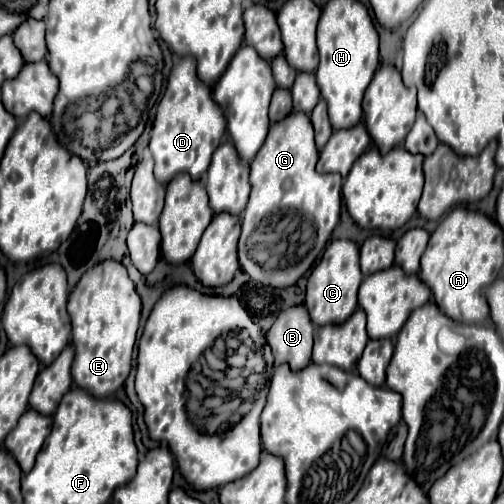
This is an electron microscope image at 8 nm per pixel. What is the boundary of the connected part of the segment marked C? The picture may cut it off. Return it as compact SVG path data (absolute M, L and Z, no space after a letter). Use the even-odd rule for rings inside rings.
M345 239L331 241L307 281L305 307L309 309L313 325L339 325L347 321L357 309L357 289L361 279L363 275L359 267L359 247L353 241Z

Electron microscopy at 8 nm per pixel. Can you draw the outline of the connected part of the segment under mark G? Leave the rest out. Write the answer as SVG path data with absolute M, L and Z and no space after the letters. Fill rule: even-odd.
M291 113L279 123L273 123L269 135L251 161L251 197L241 215L243 231L241 231L241 257L239 263L243 271L247 271L255 281L271 287L291 287L295 285L321 257L327 241L335 225L339 223L341 213L341 187L343 179L337 173L317 173L315 165L319 159L319 151L313 141L313 125L305 113Z

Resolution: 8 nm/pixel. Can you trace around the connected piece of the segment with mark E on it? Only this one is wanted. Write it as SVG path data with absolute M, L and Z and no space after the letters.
M103 261L89 269L67 301L73 323L73 381L97 399L107 399L123 387L131 371L131 353L141 319L141 299L127 269L117 261Z

